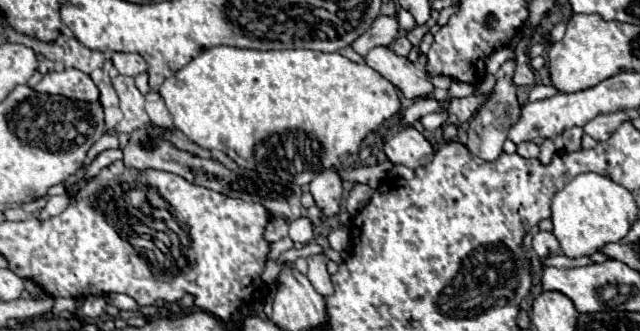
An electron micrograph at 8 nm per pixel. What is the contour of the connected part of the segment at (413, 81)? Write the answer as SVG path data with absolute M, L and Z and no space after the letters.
M374 47L366 55L366 63L398 87L406 99L432 97L434 93L434 85L422 65L410 63L406 57L398 57L386 47Z

